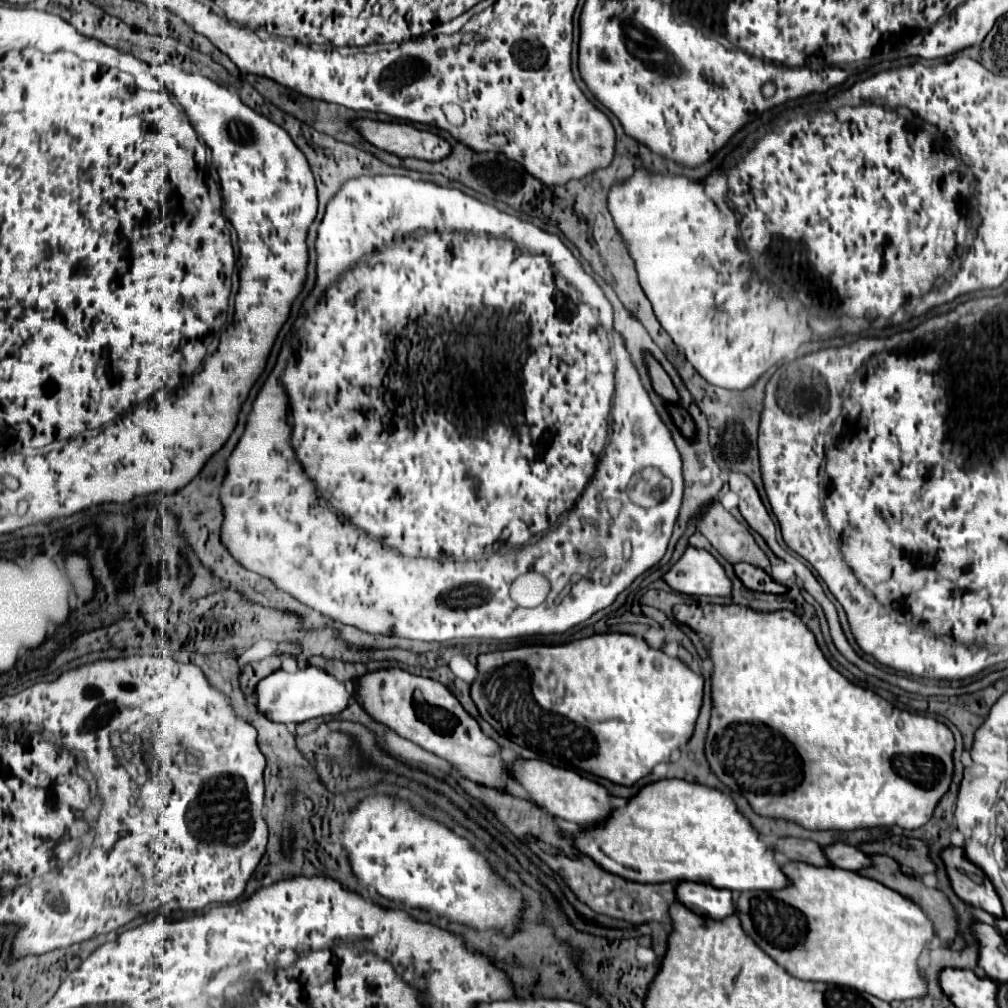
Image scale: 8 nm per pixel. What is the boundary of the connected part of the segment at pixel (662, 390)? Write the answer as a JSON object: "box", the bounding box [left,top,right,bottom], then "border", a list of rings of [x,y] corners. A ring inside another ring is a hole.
{"box":[646,355,678,403],"border":[[[646,355],[646,363],[648,363],[648,377],[652,381],[652,387],[654,391],[668,403],[676,403],[678,399],[678,393],[668,377],[668,373],[660,367],[660,363],[656,359],[652,359],[652,355]]]}

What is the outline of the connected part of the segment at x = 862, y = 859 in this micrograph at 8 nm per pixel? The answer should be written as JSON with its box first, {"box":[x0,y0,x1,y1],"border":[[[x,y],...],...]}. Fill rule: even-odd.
{"box":[824,843,868,871],"border":[[[832,843],[824,847],[824,853],[828,855],[828,863],[838,869],[848,871],[860,871],[860,867],[868,867],[868,855],[864,855],[858,847],[848,843]]]}

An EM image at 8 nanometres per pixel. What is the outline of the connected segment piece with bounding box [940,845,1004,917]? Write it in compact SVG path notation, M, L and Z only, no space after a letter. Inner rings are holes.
M950 845L950 847L942 849L940 855L942 855L944 867L946 867L950 885L962 901L966 901L974 907L980 907L994 917L1004 915L1002 903L998 899L992 883L974 863L964 859L964 849Z

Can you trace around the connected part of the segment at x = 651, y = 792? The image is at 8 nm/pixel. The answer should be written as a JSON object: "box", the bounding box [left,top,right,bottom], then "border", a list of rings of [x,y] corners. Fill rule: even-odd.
{"box":[574,779,788,893],"border":[[[660,779],[648,783],[634,797],[630,797],[624,807],[612,811],[612,819],[608,819],[604,827],[592,827],[592,831],[582,829],[574,835],[576,843],[580,843],[580,851],[584,851],[584,855],[592,855],[600,867],[640,883],[698,881],[736,893],[754,889],[772,891],[788,885],[786,875],[774,861],[772,849],[758,839],[758,833],[752,829],[750,821],[740,811],[736,811],[734,801],[716,789],[688,783],[684,779]]]}

